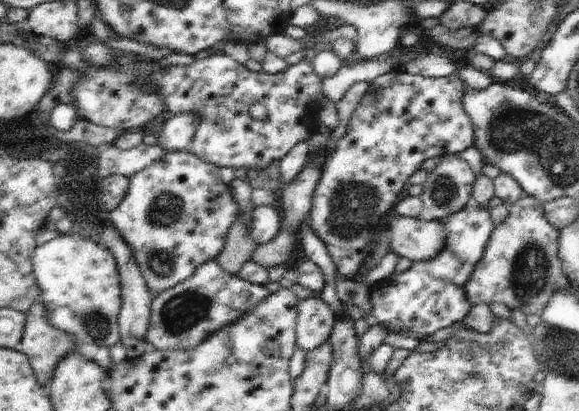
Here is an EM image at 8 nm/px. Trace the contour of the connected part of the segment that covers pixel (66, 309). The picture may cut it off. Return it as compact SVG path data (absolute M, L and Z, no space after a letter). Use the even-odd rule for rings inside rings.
M79 233L57 235L53 241L37 247L33 255L33 281L39 285L39 303L47 307L49 323L71 333L77 343L97 347L117 347L121 343L123 279L117 255L91 237Z

